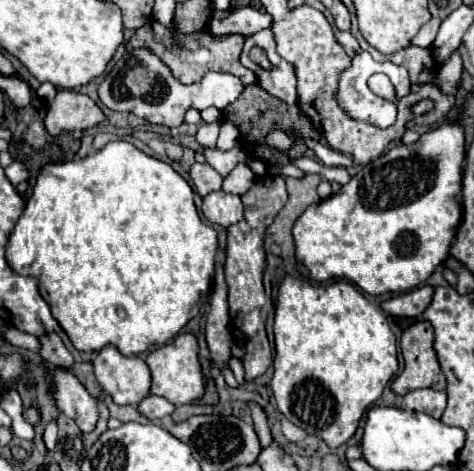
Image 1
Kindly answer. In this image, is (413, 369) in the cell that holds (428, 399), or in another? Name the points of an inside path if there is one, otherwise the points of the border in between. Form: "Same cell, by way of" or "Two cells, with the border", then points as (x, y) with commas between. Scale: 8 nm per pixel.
Two cells, with the border (399, 399), (408, 394), (408, 392), (412, 392), (412, 390), (419, 390), (422, 388), (432, 388), (432, 390), (445, 391)

